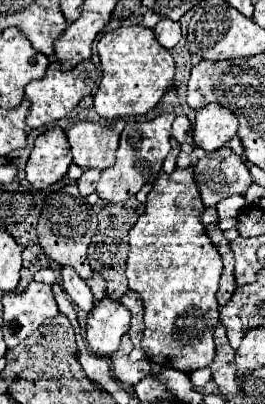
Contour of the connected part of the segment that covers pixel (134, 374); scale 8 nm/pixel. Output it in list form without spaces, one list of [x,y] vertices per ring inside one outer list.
[[[124,335],[118,351],[116,351],[110,359],[112,359],[112,365],[114,365],[116,379],[132,387],[132,385],[136,385],[142,377],[146,377],[146,375],[150,373],[150,363],[146,363],[146,361],[136,361],[136,363],[132,363],[132,361],[128,359],[130,351],[132,351],[132,341],[130,341],[128,335]]]

